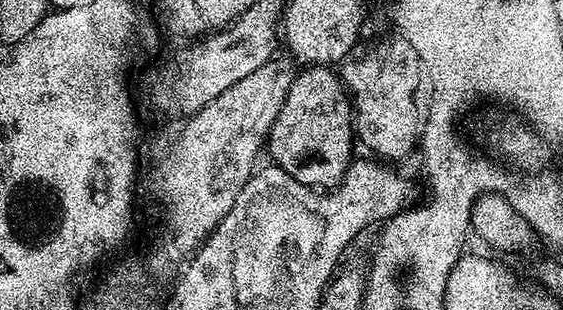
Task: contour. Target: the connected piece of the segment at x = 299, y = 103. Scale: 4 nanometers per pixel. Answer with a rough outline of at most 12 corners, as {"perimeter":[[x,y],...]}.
{"perimeter":[[327,67],[296,74],[273,127],[285,169],[331,189],[355,115]]}

